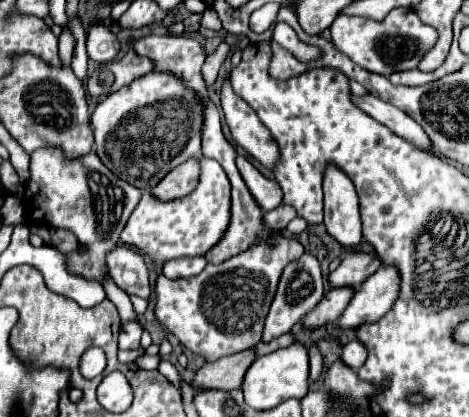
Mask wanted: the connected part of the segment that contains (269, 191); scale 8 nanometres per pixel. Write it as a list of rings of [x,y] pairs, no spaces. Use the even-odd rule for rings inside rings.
[[[244,156],[236,158],[236,166],[238,166],[238,172],[244,178],[248,190],[252,192],[254,200],[258,202],[258,206],[264,212],[274,210],[282,204],[282,188],[278,186],[278,182],[264,178]]]

